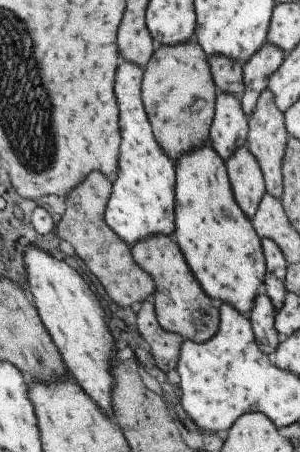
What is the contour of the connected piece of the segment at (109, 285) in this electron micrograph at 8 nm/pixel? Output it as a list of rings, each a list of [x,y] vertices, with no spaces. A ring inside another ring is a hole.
[[[91,171],[65,195],[65,210],[54,228],[58,239],[70,243],[74,253],[82,259],[88,271],[99,281],[105,291],[104,297],[125,308],[152,296],[155,282],[132,259],[131,250],[124,241],[106,225],[103,213],[110,192],[111,178],[99,171]]]

